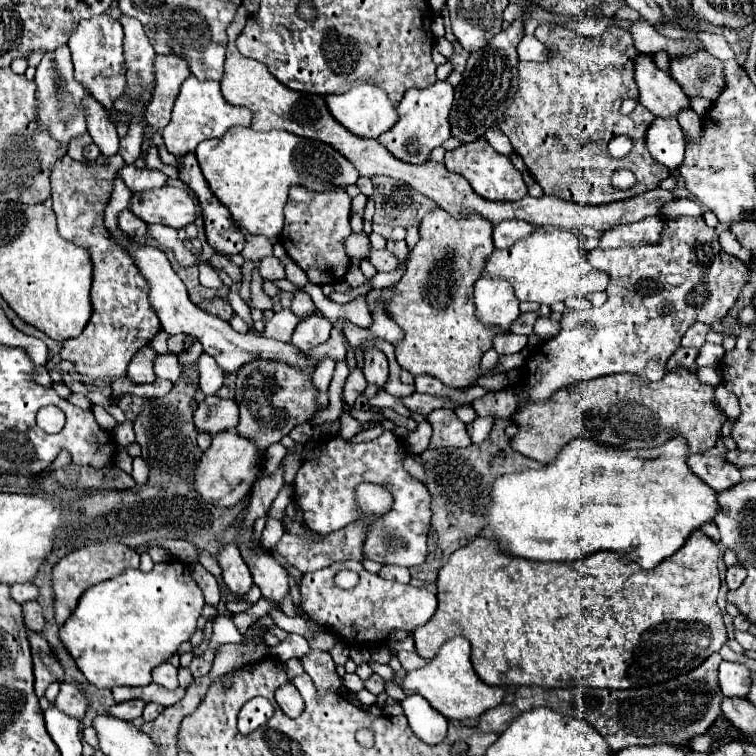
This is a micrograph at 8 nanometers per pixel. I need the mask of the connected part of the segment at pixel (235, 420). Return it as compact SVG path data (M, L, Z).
M207 396L193 414L195 428L199 432L217 434L225 430L233 430L239 424L239 408L233 398L219 398L219 396Z

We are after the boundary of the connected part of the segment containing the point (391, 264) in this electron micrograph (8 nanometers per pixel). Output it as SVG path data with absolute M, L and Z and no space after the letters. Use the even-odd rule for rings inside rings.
M387 248L385 250L373 250L369 254L371 264L379 270L379 272L391 272L399 266L399 260L395 258L395 254L391 254Z

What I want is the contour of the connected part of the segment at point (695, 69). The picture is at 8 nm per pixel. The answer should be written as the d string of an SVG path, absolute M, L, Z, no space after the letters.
M709 52L689 58L671 58L671 76L689 98L703 96L713 102L725 86L721 78L721 60L713 58Z

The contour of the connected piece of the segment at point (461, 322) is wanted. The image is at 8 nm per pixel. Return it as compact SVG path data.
M431 210L423 218L419 228L421 240L411 252L407 272L393 286L393 292L387 300L387 314L399 324L405 334L403 340L395 344L395 360L413 376L429 374L451 388L467 388L481 376L481 358L491 348L493 336L499 334L495 330L489 330L489 326L481 326L481 322L477 322L473 302L473 286L481 276L487 256L493 252L491 228L491 222L487 222L485 218L473 216L467 220L457 220L445 210Z

